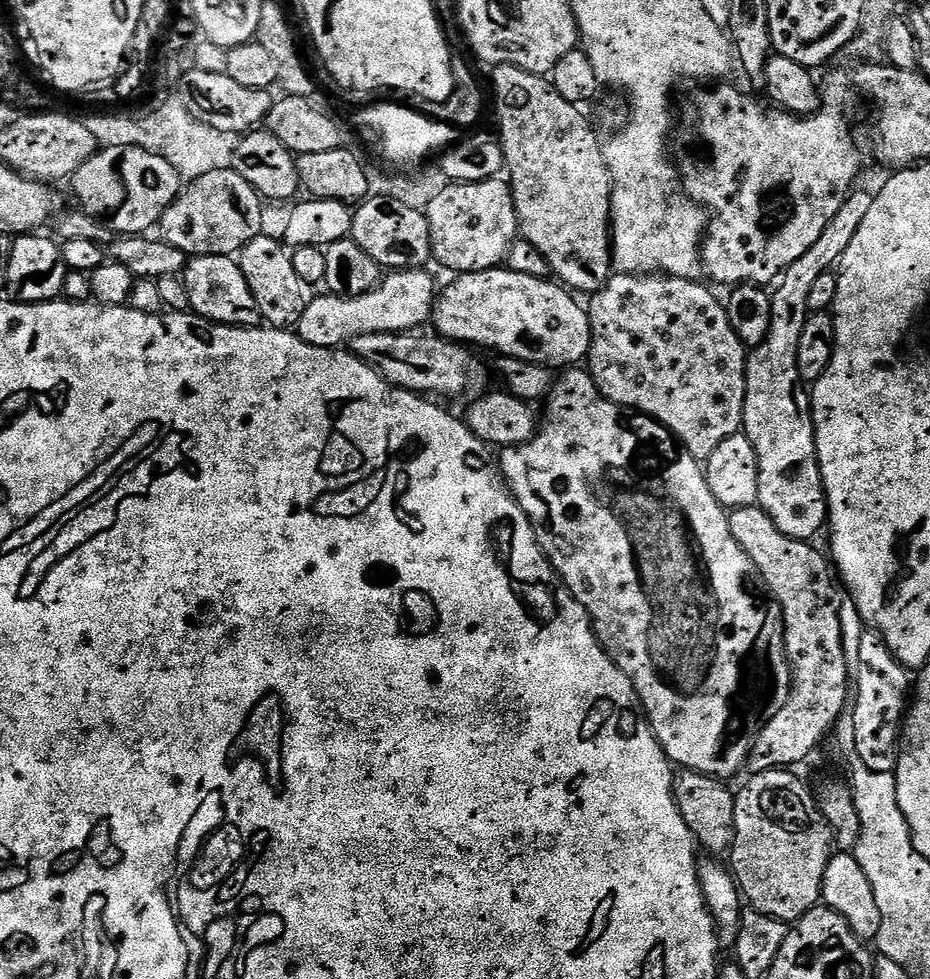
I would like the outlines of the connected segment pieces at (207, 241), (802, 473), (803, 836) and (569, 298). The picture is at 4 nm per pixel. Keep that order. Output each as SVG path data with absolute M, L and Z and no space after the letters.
M233 168L191 181L166 210L160 223L163 239L194 256L234 256L254 238L263 235L263 199L256 188Z
M853 191L842 202L842 210L834 214L830 226L822 232L822 238L798 258L784 271L775 285L776 292L771 293L770 330L761 344L751 349L746 356L746 398L744 399L743 435L750 438L754 450L758 454L758 506L774 518L774 526L795 540L815 541L820 531L825 531L828 522L828 499L824 493L822 470L816 453L816 431L812 421L812 401L809 389L798 374L798 342L802 339L802 329L806 326L810 315L810 290L822 278L822 274L833 271L839 265L842 254L846 254L846 246L858 234L858 226L866 219L870 211L873 193Z
M773 770L770 772L757 772L751 778L752 781L745 786L741 792L735 793L736 806L734 810L734 824L736 826L736 841L732 844L730 853L730 871L736 877L736 887L740 889L743 899L748 900L753 909L762 914L766 914L770 918L778 918L785 922L795 922L800 920L811 908L817 907L821 903L823 894L823 875L826 874L827 864L831 862L834 855L834 835L831 826L823 816L822 810L817 804L813 789L807 788L798 777L795 776L795 771L792 770Z
M507 266L491 268L485 272L465 272L453 280L456 281L439 295L431 318L431 323L436 324L435 331L444 339L465 346L477 344L492 352L501 352L501 357L543 364L553 370L579 365L576 364L579 360L580 363L587 361L592 345L592 322L588 319L585 305L580 305L576 301L579 299L569 289L548 278L539 280L530 274L513 272Z

